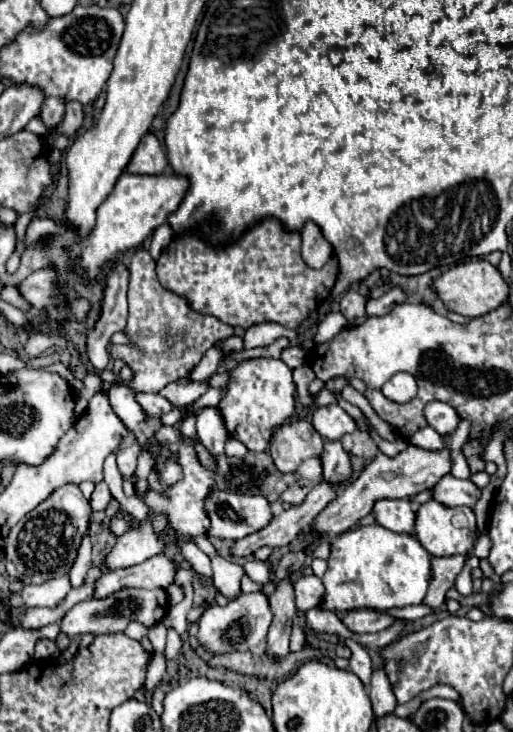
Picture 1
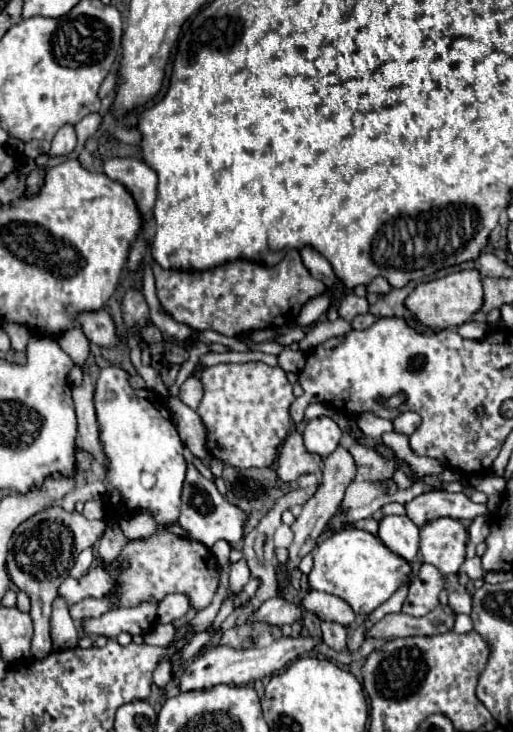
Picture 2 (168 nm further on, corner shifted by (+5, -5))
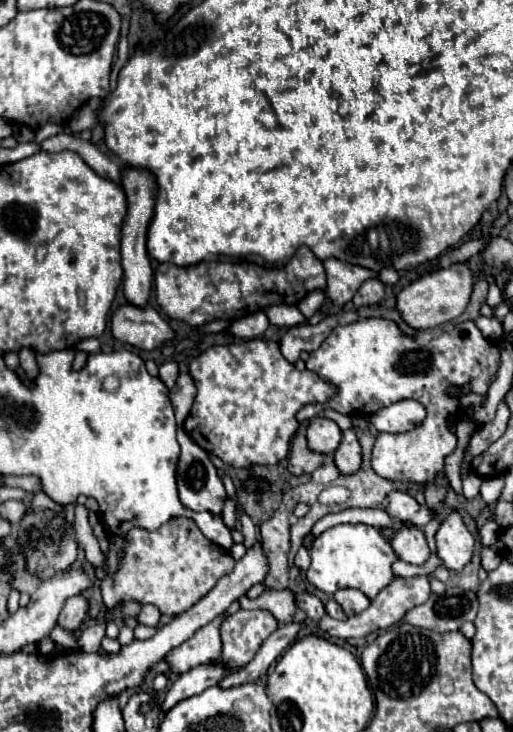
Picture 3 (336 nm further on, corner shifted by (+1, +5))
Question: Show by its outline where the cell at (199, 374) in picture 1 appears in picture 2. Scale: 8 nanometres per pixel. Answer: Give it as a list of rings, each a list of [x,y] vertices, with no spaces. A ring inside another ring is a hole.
[[[189,376],[183,384],[181,384],[181,392],[179,392],[179,400],[197,410],[199,402],[203,400],[203,382],[199,382],[199,376]]]

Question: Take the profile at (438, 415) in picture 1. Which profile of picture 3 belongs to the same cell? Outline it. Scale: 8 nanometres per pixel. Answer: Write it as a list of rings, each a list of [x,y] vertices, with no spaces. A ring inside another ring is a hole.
[[[399,400],[389,408],[381,408],[371,418],[371,424],[377,432],[401,434],[413,430],[425,420],[425,408],[417,400]]]

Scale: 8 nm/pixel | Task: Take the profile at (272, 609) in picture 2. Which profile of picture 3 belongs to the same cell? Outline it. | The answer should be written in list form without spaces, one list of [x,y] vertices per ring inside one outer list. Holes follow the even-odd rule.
[[[307,592],[295,594],[295,602],[297,602],[297,606],[299,606],[301,610],[305,610],[307,616],[309,616],[311,620],[315,620],[315,622],[319,622],[319,620],[327,614],[323,602],[321,602],[317,596],[313,596],[313,594],[307,594]]]

